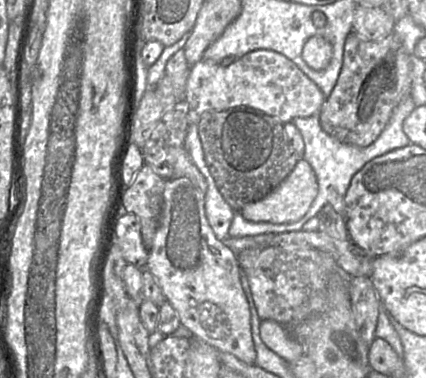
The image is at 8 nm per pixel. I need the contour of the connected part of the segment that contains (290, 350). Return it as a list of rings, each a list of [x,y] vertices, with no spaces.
[[[261,320],[260,337],[270,350],[288,362],[304,356],[303,347],[274,320]]]

